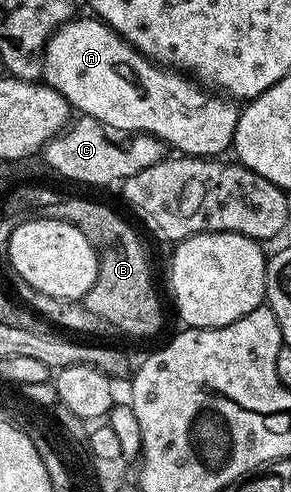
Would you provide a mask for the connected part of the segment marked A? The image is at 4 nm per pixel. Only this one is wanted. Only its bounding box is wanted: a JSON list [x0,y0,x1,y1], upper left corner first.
[42,18,240,158]

